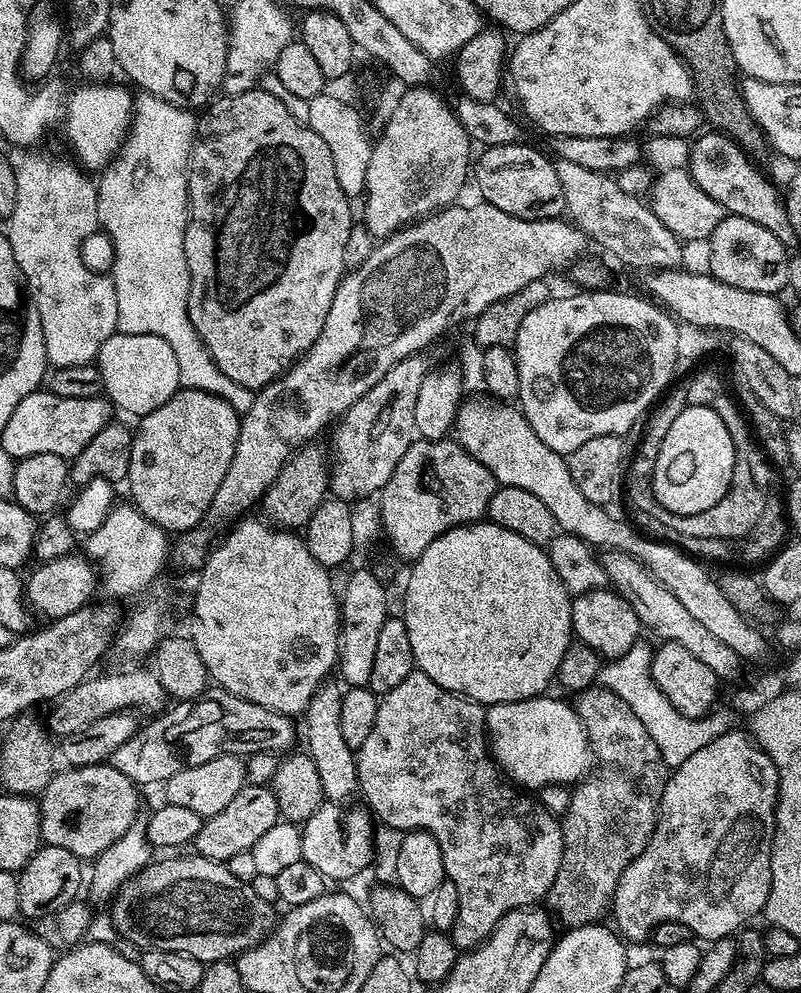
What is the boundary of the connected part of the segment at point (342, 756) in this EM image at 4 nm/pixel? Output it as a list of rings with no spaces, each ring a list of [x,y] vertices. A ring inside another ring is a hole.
[[[325,682],[310,698],[310,706],[302,713],[302,740],[308,743],[306,754],[318,766],[318,778],[322,782],[324,800],[328,802],[348,802],[357,795],[360,783],[356,769],[356,753],[353,748],[346,746],[342,739],[342,698],[345,689],[339,683]]]

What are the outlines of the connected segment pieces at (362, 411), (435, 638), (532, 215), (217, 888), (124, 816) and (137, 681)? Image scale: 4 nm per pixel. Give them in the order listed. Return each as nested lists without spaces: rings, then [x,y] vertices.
[[[417,354],[395,364],[340,417],[330,456],[330,492],[335,499],[357,502],[367,496],[375,497],[390,482],[394,466],[402,462],[402,454],[417,439],[414,402],[418,402],[418,390],[430,371],[430,364],[424,358]]]
[[[491,522],[463,524],[460,528],[451,528],[446,534],[434,538],[426,550],[411,565],[412,573],[408,576],[408,585],[404,588],[404,612],[402,619],[406,622],[406,634],[410,634],[410,650],[414,650],[415,667],[425,672],[438,686],[465,696],[467,700],[475,700],[477,704],[501,704],[502,702],[518,702],[529,700],[531,696],[539,696],[549,691],[548,683],[556,680],[556,671],[562,662],[562,654],[574,643],[572,630],[573,593],[558,578],[558,570],[550,562],[547,551],[534,542],[526,542],[526,538],[514,534],[514,530],[506,530]]]
[[[527,142],[507,144],[484,148],[474,160],[474,184],[480,191],[479,199],[490,206],[498,206],[498,210],[506,210],[506,214],[514,214],[514,218],[527,220],[554,220],[564,212],[564,199],[562,198],[562,182],[558,182],[556,165],[547,160],[536,148],[531,148]]]
[[[184,854],[173,855],[176,856],[173,860],[157,859],[119,890],[111,901],[112,924],[117,934],[125,936],[139,950],[157,948],[163,952],[184,952],[205,962],[235,958],[247,948],[261,944],[274,927],[273,905],[262,902],[262,898],[254,894],[251,884],[234,878],[227,863],[195,854],[180,855]]]
[[[111,762],[91,764],[81,768],[68,766],[63,770],[65,772],[57,771],[44,791],[39,793],[40,838],[44,844],[62,846],[62,850],[70,850],[70,854],[88,862],[100,856],[102,850],[106,850],[115,840],[122,838],[122,834],[126,834],[126,830],[130,830],[130,826],[137,823],[136,811],[140,808],[141,789]]]
[[[136,668],[133,672],[116,672],[110,676],[95,676],[85,680],[83,684],[74,686],[65,696],[61,696],[51,705],[52,713],[48,716],[49,725],[47,724],[47,727],[53,737],[63,738],[78,734],[82,730],[86,730],[86,726],[90,722],[94,722],[98,718],[106,718],[106,714],[129,710],[135,710],[140,714],[143,712],[156,714],[165,707],[164,687],[158,682],[155,671],[143,672],[142,669]]]

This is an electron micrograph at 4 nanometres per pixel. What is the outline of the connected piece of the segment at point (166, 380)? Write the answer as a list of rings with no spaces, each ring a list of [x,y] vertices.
[[[117,331],[115,336],[106,338],[101,346],[98,367],[104,379],[103,395],[119,411],[121,408],[133,418],[158,410],[162,402],[170,402],[173,394],[181,389],[174,350],[166,343],[166,338],[158,338],[158,334],[126,334]]]

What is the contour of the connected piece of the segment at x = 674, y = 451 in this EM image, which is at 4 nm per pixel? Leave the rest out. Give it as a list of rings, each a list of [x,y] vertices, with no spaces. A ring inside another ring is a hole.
[[[688,404],[678,418],[671,423],[670,430],[662,438],[661,449],[654,463],[653,492],[658,502],[674,514],[690,515],[699,514],[714,506],[727,492],[730,486],[731,475],[734,471],[734,438],[730,438],[728,420],[720,412],[706,410],[706,406]]]

